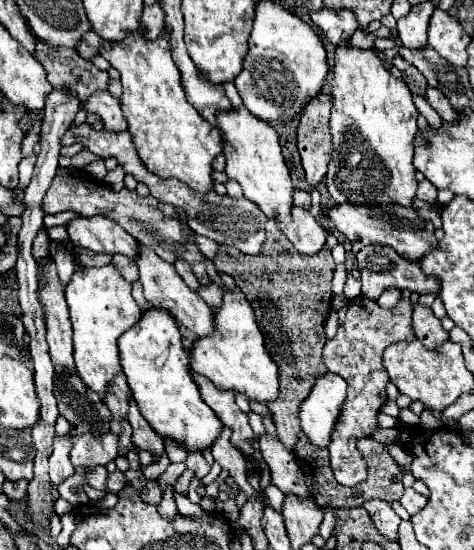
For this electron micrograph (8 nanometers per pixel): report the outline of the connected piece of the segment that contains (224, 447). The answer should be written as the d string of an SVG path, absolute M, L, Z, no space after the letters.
M223 427L221 435L215 439L215 443L211 445L211 453L215 457L215 461L229 469L231 477L239 483L239 487L245 491L247 499L251 499L255 495L255 489L247 483L247 471L249 471L249 463L245 459L245 455L241 451L237 451L237 447L233 447L231 439L231 429Z

